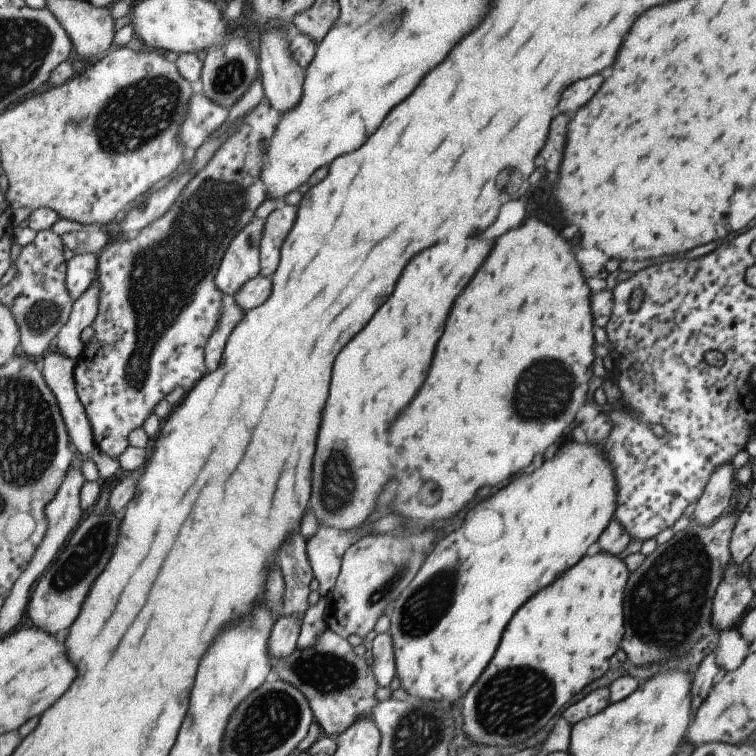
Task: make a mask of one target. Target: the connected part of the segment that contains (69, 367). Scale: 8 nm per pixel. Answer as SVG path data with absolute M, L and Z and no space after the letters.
M59 351L53 352L43 359L43 375L62 408L72 446L81 454L91 454L96 447L95 435L77 392L76 366L77 359L67 358Z

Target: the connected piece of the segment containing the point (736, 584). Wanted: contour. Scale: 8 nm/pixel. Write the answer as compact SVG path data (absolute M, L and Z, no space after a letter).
M730 561L711 600L711 626L721 631L737 625L753 595L749 580L743 574L737 574L737 564Z

